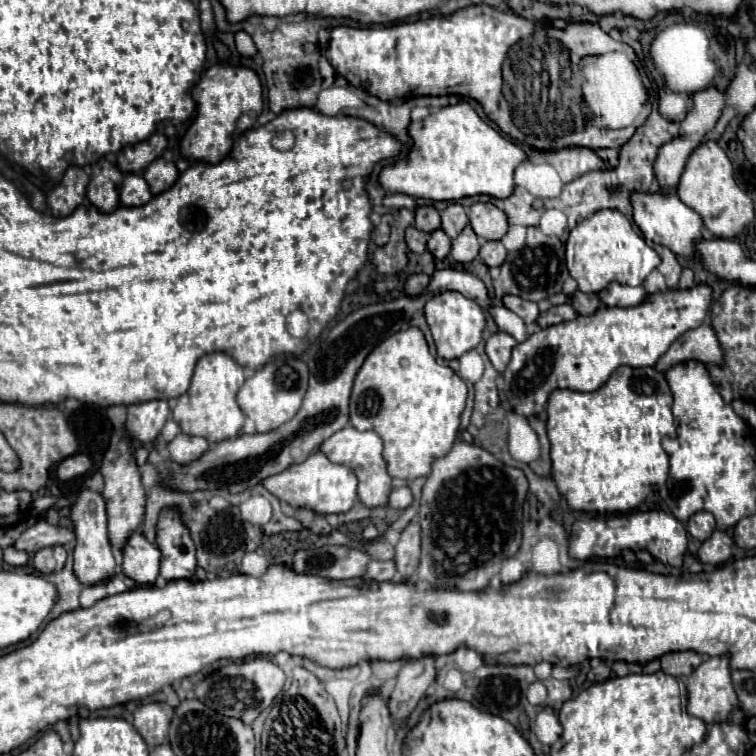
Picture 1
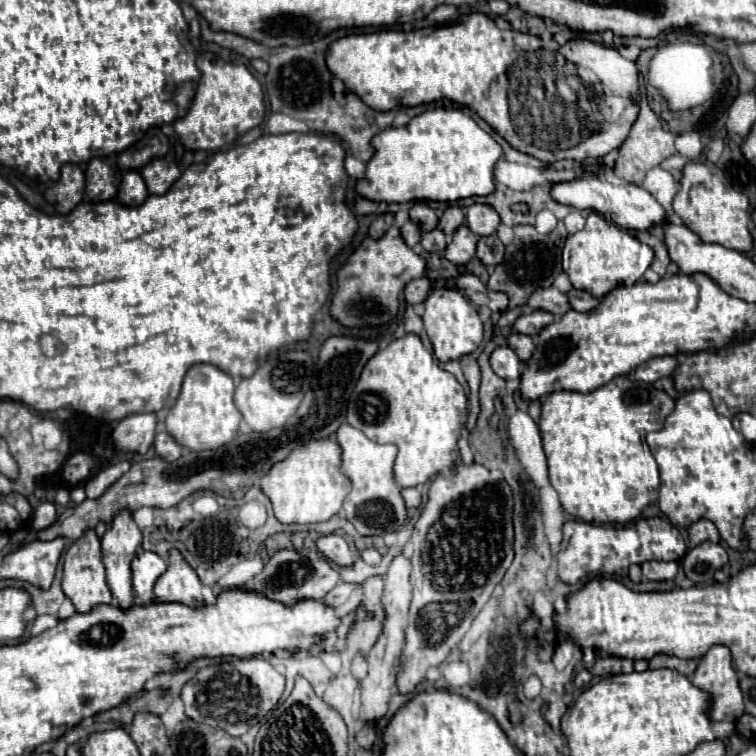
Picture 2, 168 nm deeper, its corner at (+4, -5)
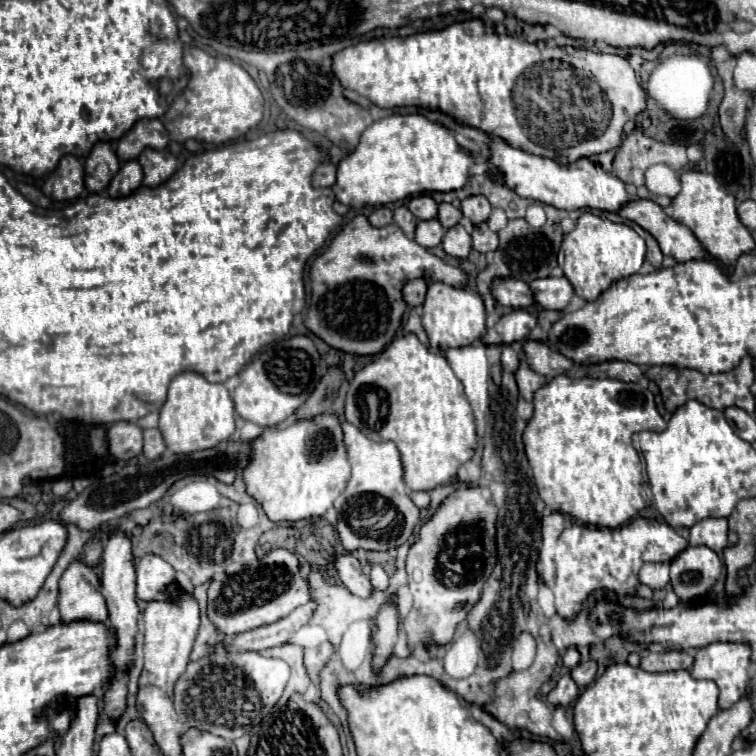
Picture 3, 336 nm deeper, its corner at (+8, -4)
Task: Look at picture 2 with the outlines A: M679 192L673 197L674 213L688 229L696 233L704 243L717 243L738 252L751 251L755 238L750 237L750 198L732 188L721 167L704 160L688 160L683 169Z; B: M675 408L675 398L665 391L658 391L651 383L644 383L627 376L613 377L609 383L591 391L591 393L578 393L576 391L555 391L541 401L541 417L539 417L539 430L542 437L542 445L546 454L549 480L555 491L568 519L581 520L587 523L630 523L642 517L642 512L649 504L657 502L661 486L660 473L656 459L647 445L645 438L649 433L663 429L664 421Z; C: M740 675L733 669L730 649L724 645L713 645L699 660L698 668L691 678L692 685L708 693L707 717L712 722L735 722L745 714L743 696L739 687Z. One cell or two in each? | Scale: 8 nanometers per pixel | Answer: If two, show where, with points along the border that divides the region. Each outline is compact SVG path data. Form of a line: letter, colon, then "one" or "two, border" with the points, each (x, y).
A: one
B: one
C: one

